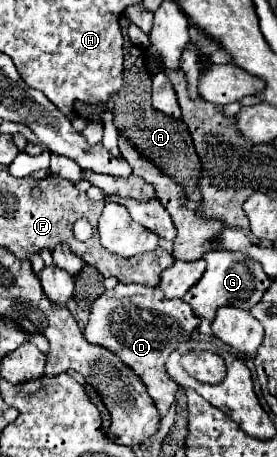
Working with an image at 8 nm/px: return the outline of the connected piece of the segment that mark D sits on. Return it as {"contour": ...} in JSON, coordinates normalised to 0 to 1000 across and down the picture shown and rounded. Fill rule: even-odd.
{"contour":[[[422,621],[408,635],[379,635],[343,656],[307,718],[307,740],[329,753],[394,761],[487,818],[502,818],[581,910],[596,910],[632,871],[632,858],[646,853],[646,840],[603,823],[603,779],[639,766],[646,753],[675,748],[711,713],[718,696],[697,691],[697,678],[675,661],[603,656],[574,630],[509,621]]]}

